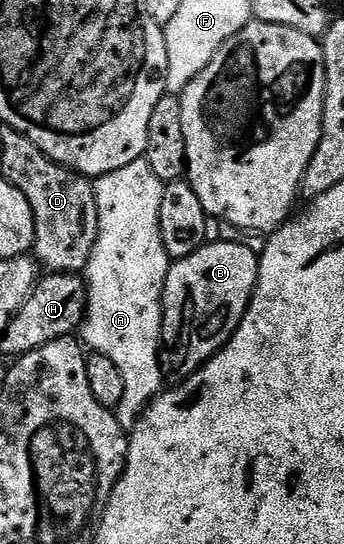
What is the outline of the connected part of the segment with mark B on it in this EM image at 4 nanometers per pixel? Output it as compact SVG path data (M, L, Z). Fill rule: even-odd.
M216 241L213 245L208 245L208 243L201 244L200 248L196 249L188 257L181 257L179 259L173 260L169 264L166 272L162 277L162 288L158 293L158 300L160 303L160 331L158 334L158 365L162 370L163 376L176 377L172 379L183 379L188 376L190 373L196 372L217 349L220 348L222 341L220 337L220 332L224 329L224 324L228 320L231 322L233 320L232 313L235 315L243 314L247 304L248 298L252 295L252 289L256 285L256 267L258 264L258 257L255 252L251 253L244 245L239 245L236 241Z

